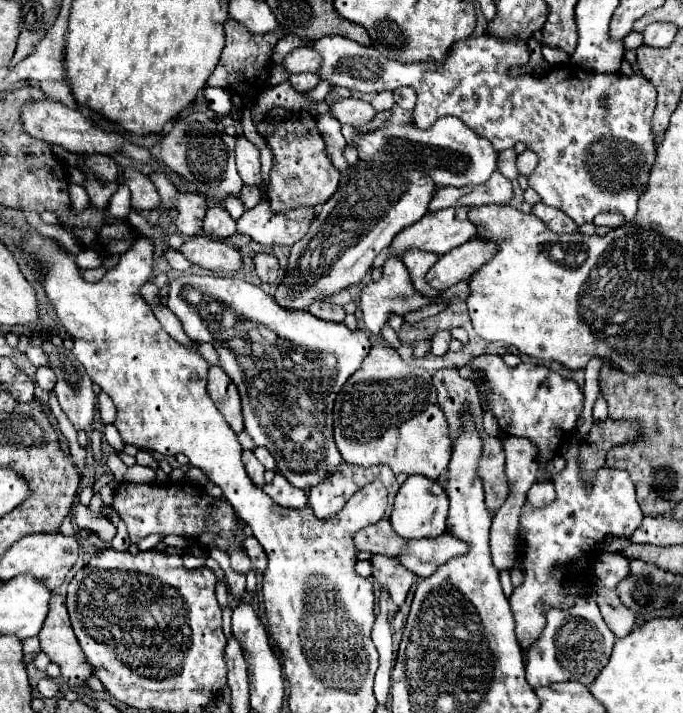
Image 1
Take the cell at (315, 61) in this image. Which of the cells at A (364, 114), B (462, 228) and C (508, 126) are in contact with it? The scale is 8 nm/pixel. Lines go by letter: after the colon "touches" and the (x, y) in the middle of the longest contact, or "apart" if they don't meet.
A: apart
B: apart
C: touches (320, 54)

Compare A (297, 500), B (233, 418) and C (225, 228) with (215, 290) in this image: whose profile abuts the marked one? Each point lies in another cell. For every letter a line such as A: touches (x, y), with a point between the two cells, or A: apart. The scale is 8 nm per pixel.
A: touches (289, 482)
B: touches (238, 392)
C: apart

